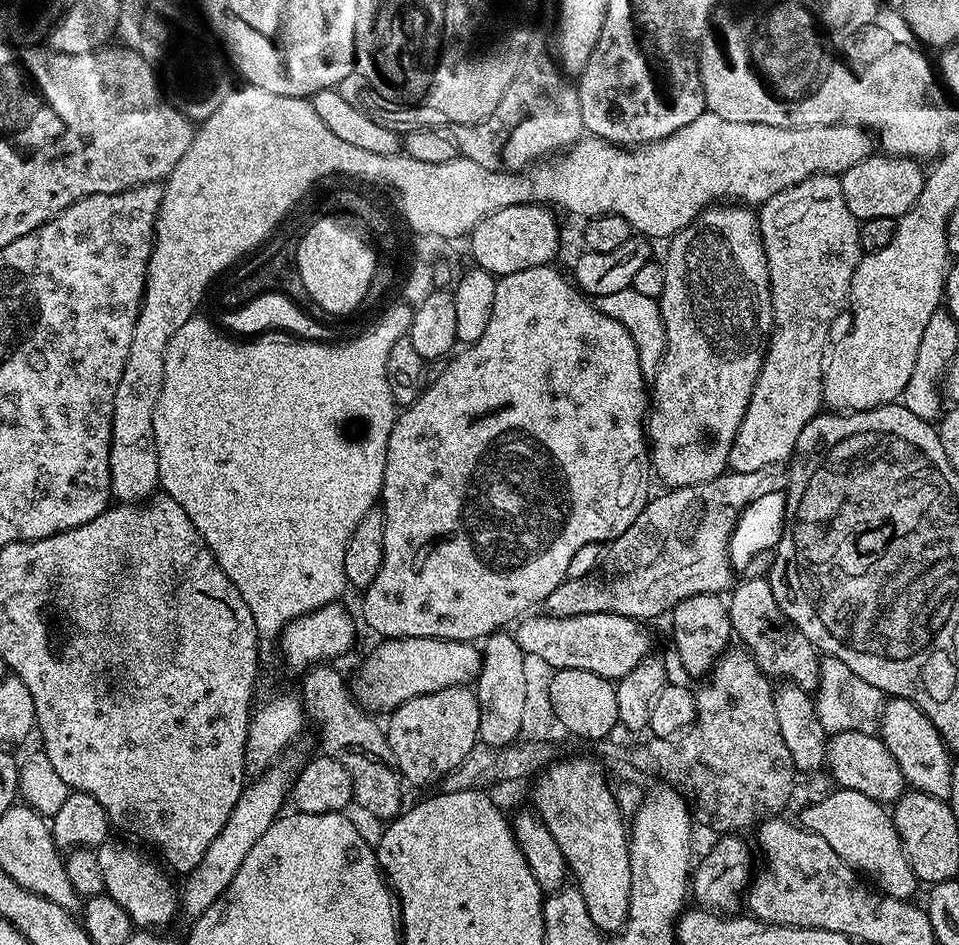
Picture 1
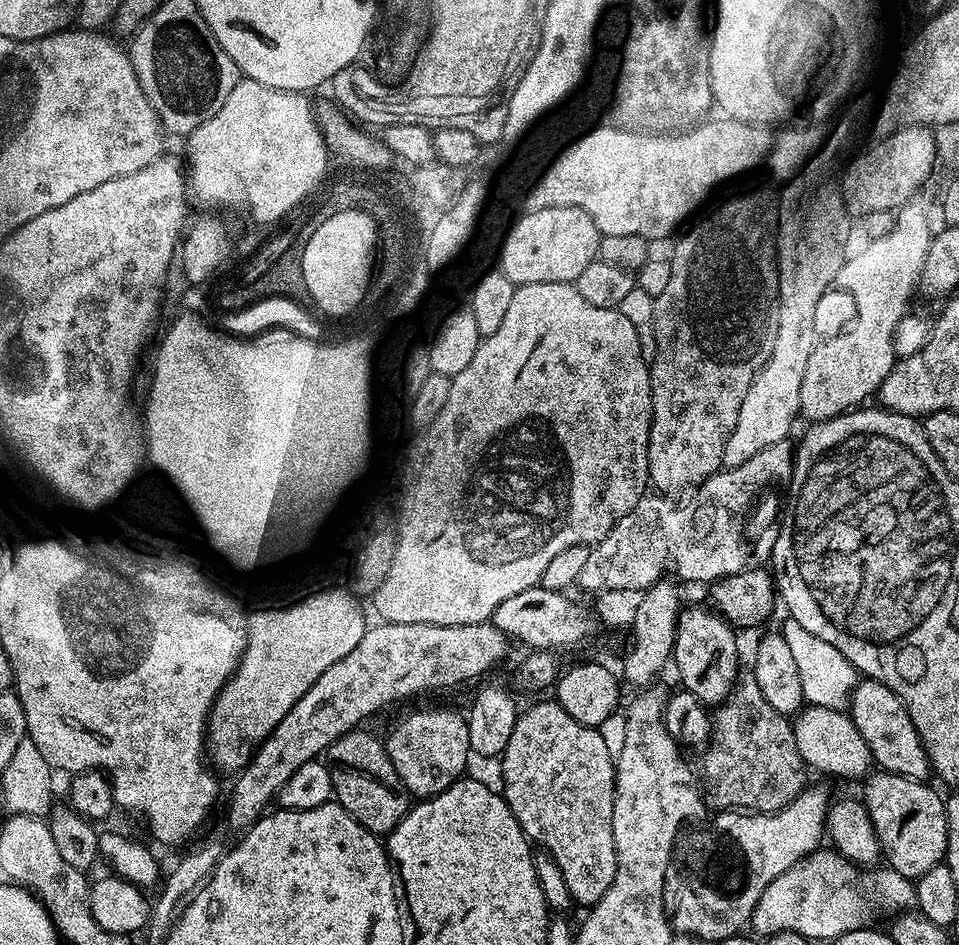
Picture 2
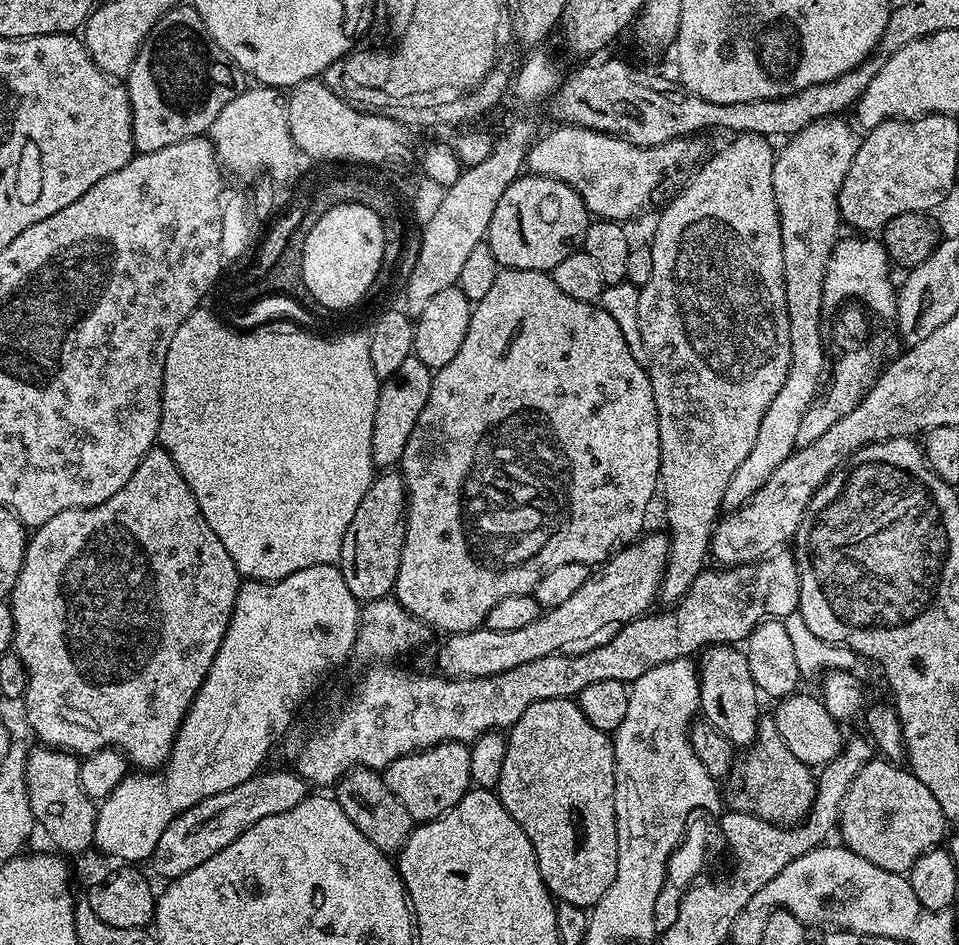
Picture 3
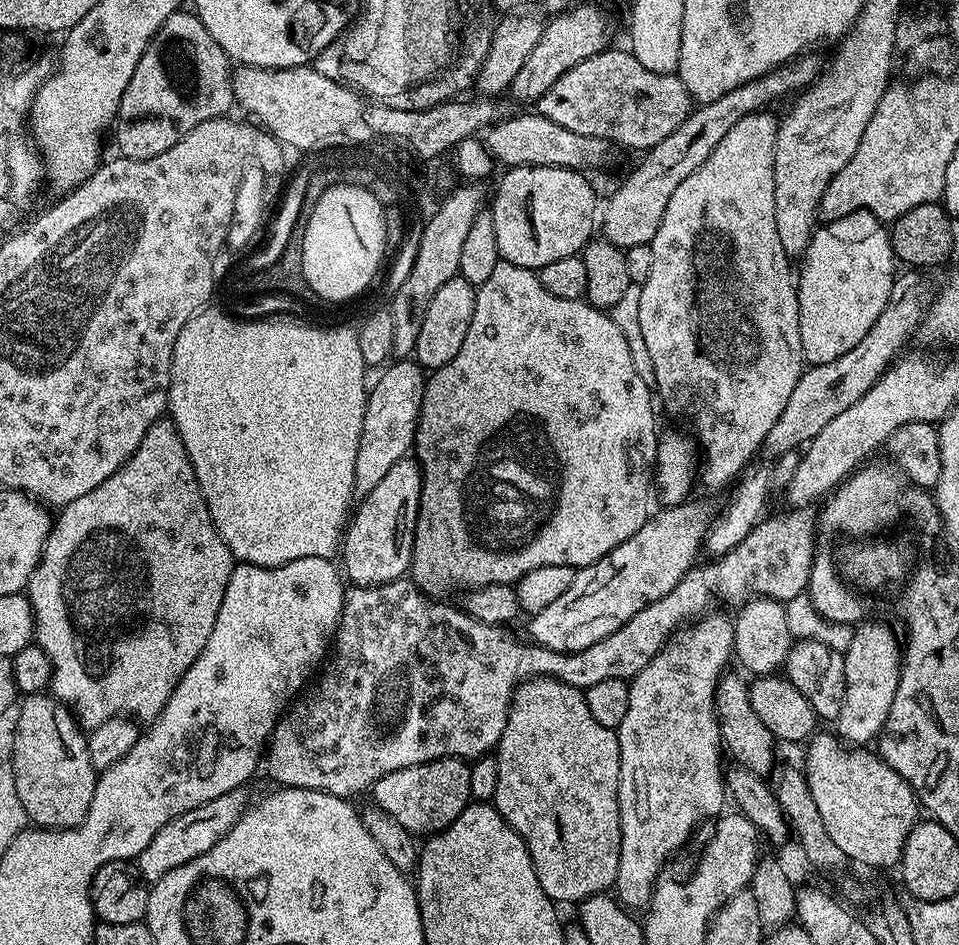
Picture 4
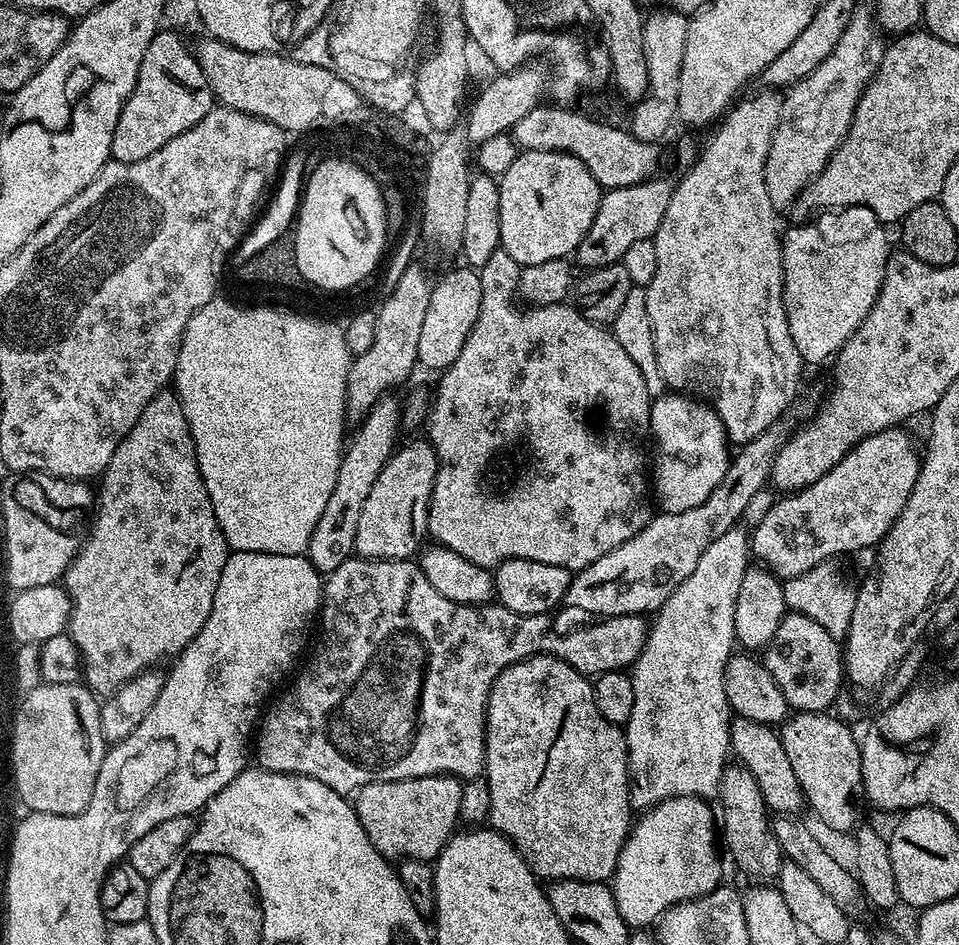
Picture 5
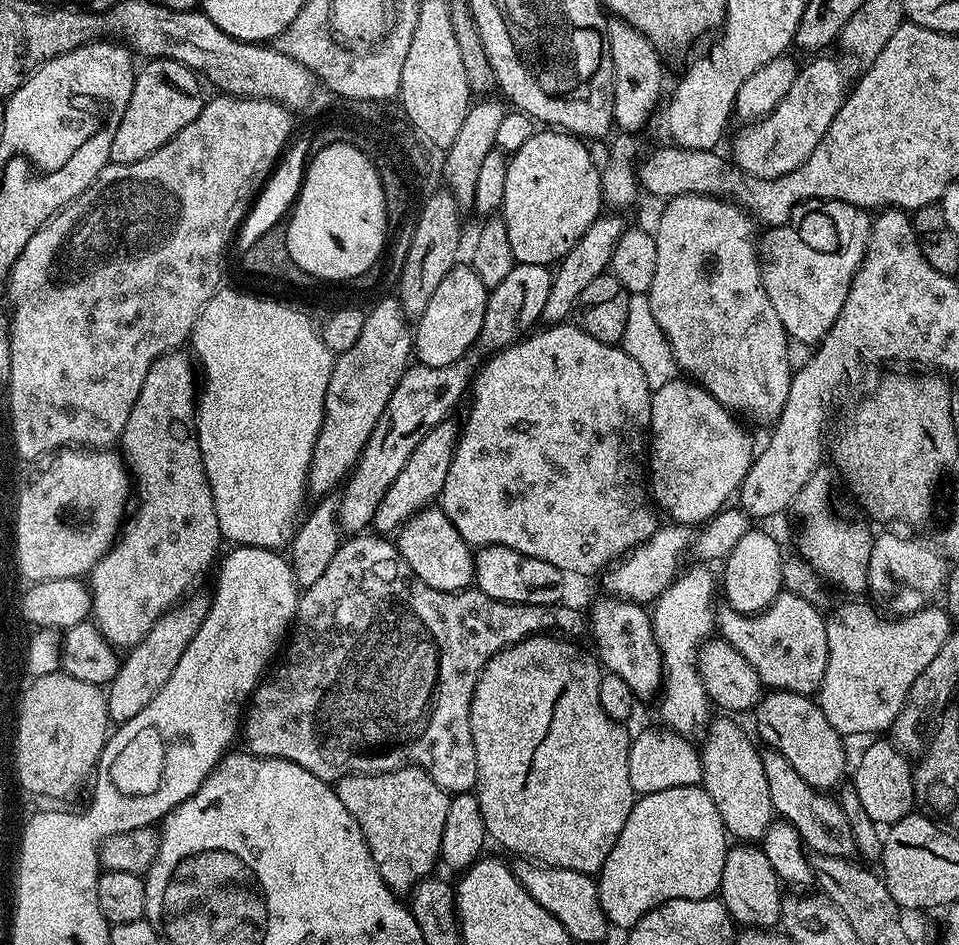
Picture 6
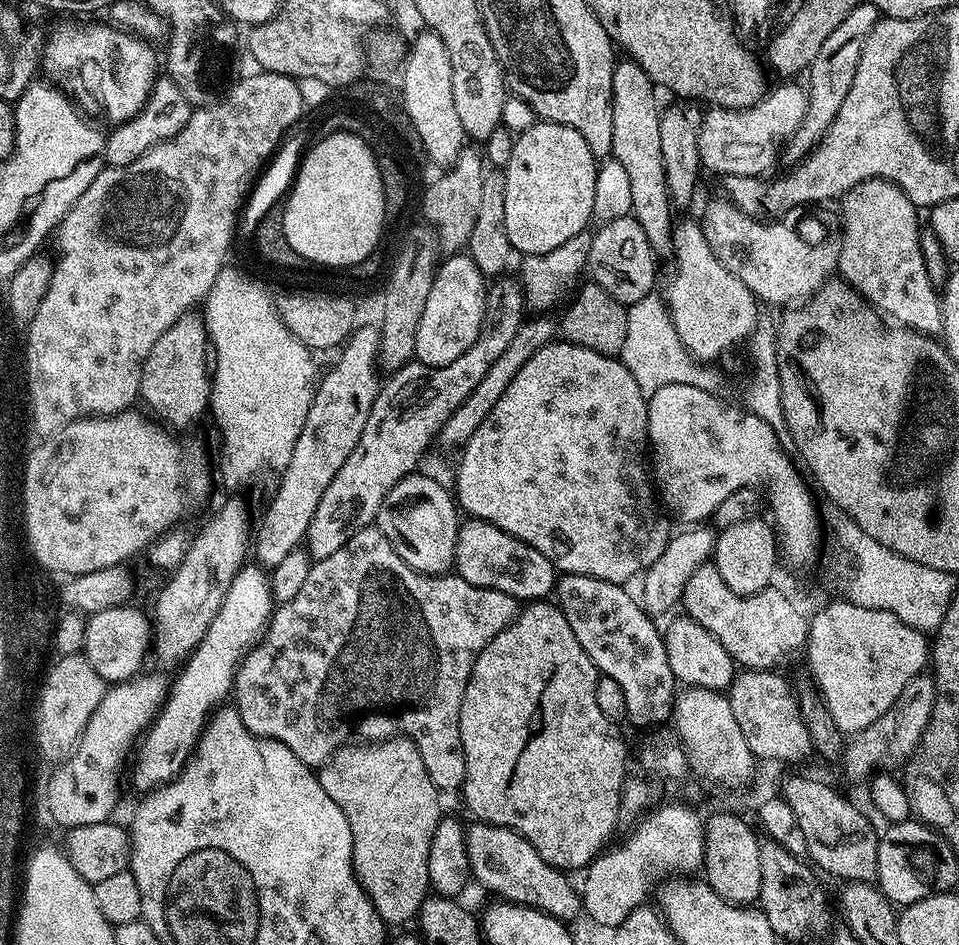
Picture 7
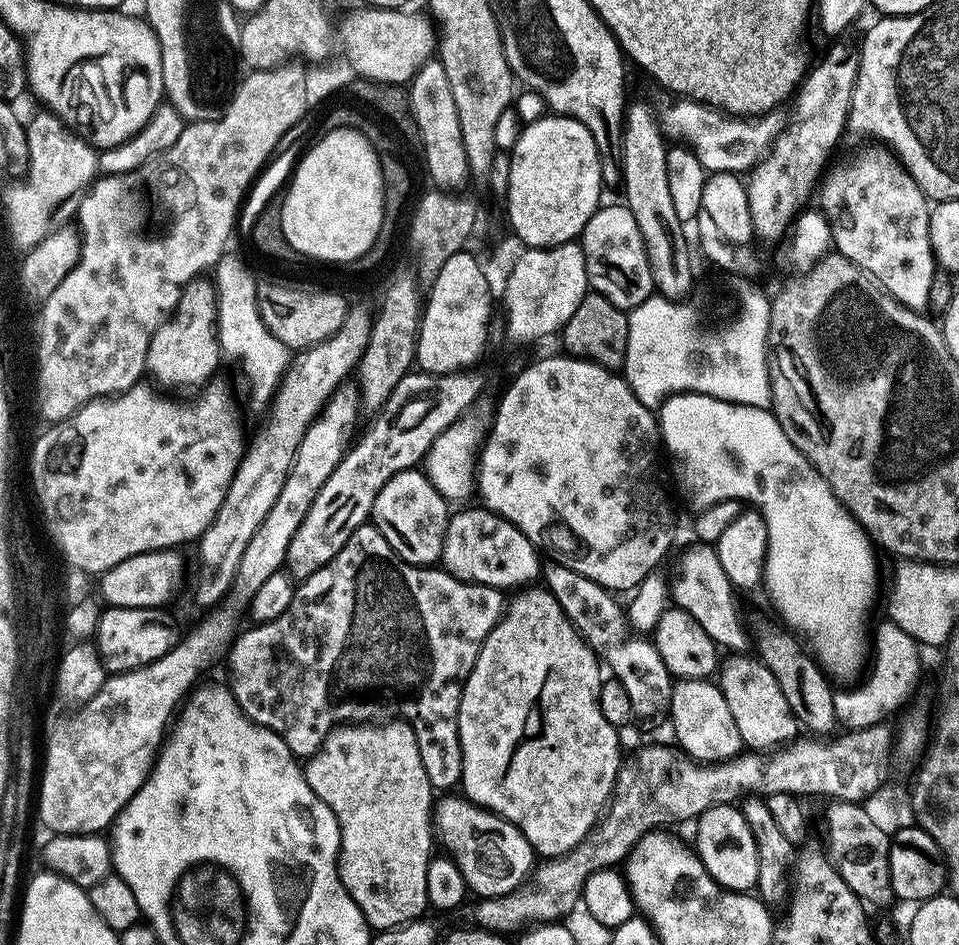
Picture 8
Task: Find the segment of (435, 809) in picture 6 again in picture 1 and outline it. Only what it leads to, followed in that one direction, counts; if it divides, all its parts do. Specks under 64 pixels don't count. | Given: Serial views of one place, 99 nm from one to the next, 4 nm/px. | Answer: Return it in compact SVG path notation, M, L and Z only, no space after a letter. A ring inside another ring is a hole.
M468 686L410 698L392 709L387 720L388 745L396 759L399 775L412 784L443 781L448 773L463 762L480 738L478 698Z

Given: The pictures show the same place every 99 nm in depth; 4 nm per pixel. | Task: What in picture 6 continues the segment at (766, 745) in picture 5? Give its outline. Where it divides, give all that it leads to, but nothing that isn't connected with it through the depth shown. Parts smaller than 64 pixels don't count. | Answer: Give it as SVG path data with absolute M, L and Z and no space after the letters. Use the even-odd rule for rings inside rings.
M768 750L763 753L761 760L766 774L766 784L770 788L773 813L793 824L805 845L813 853L822 856L851 857L857 851L855 838L837 801L831 795L809 786L798 774L798 770L794 770L794 766L790 766L790 762L782 758L782 754Z

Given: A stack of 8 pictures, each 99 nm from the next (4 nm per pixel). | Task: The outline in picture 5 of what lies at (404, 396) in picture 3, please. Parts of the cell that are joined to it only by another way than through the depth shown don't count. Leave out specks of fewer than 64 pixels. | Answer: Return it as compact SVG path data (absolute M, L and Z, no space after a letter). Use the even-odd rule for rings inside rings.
M389 394L384 396L383 398L379 399L378 402L374 404L374 406L371 408L371 410L367 413L365 417L361 419L361 424L358 428L358 430L355 432L353 438L351 435L351 438L349 439L349 442L347 443L345 452L343 456L341 456L340 464L339 464L339 470L338 470L338 477L337 481L334 484L334 491L332 494L330 494L330 501L326 504L325 510L322 512L322 516L318 520L318 525L314 528L314 534L311 535L310 542L308 543L308 557L312 565L321 572L321 575L327 576L328 574L332 573L334 570L338 568L342 564L342 562L348 560L355 551L355 544L356 544L356 538L357 538L357 530L358 530L358 519L359 515L362 510L362 504L365 502L366 497L368 494L370 494L370 489L372 486L374 486L374 481L377 478L378 474L382 470L382 466L386 464L388 460L391 459L393 452L396 448L397 443L397 436L398 436L398 428L402 426L402 404L401 401L398 399L396 400L395 395Z

